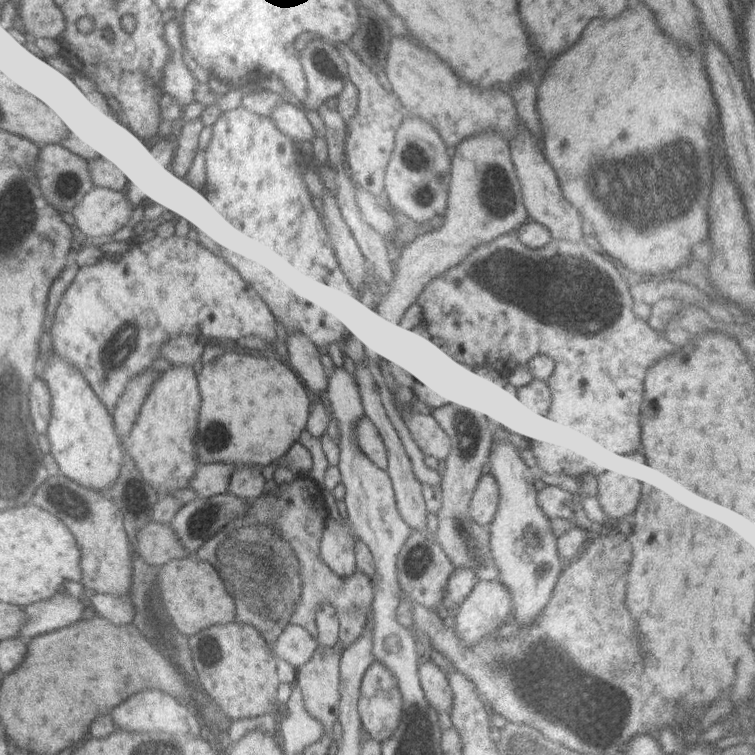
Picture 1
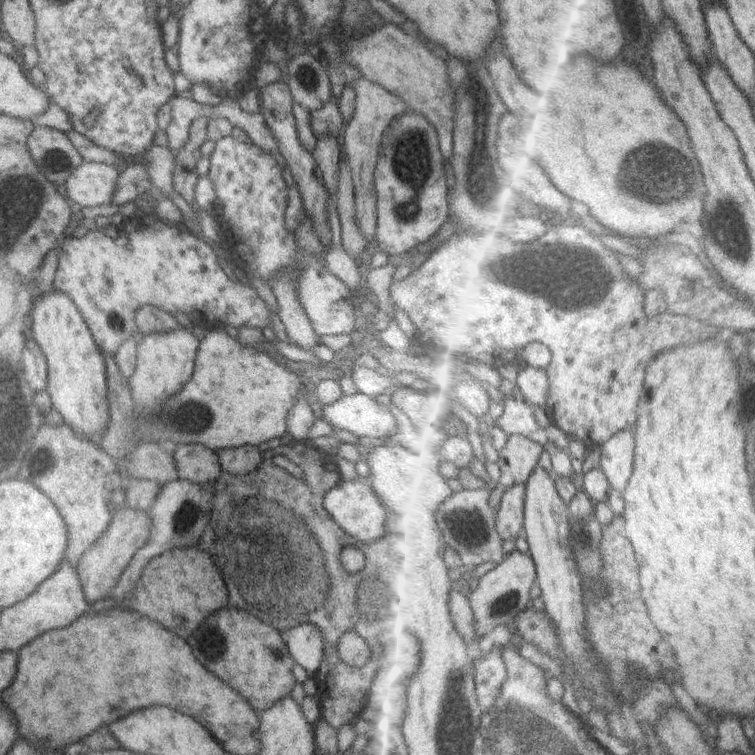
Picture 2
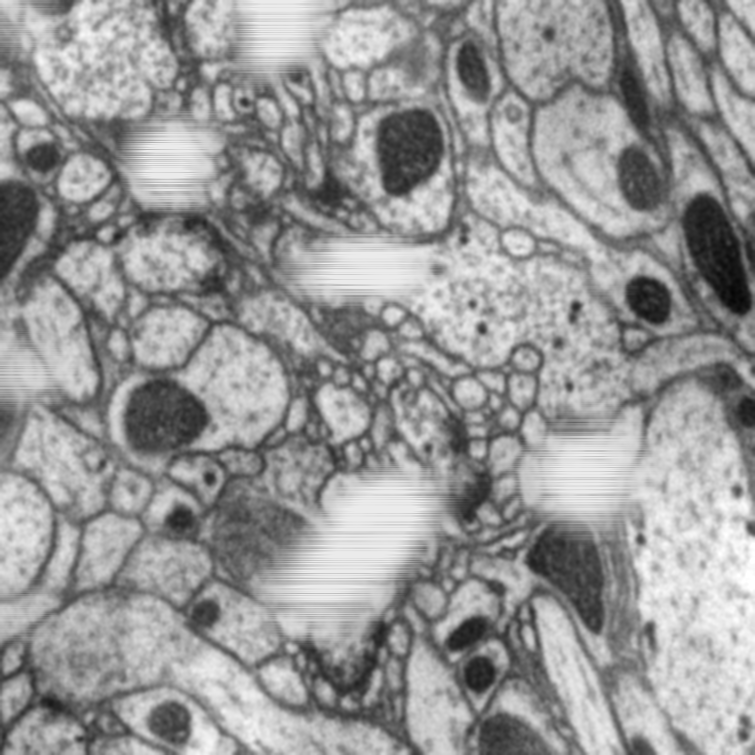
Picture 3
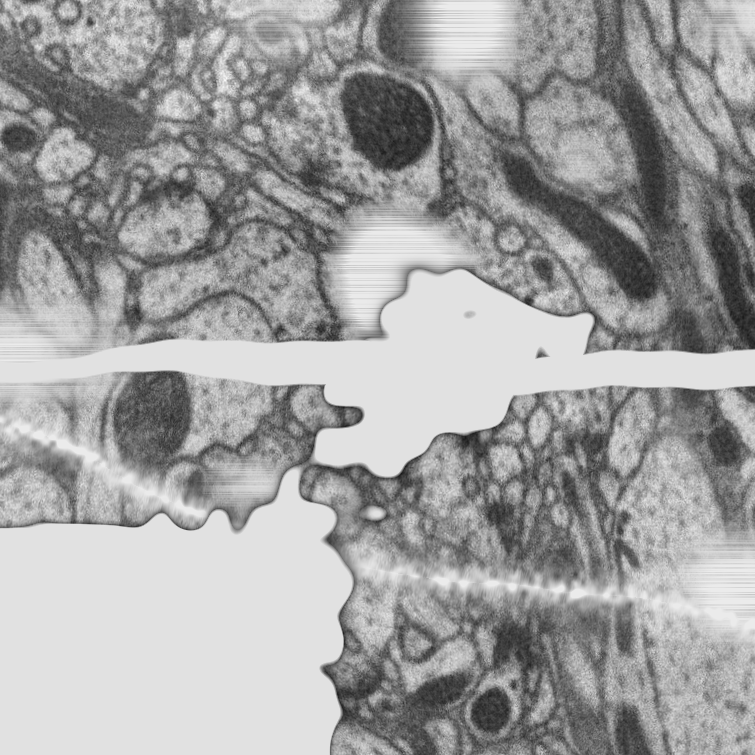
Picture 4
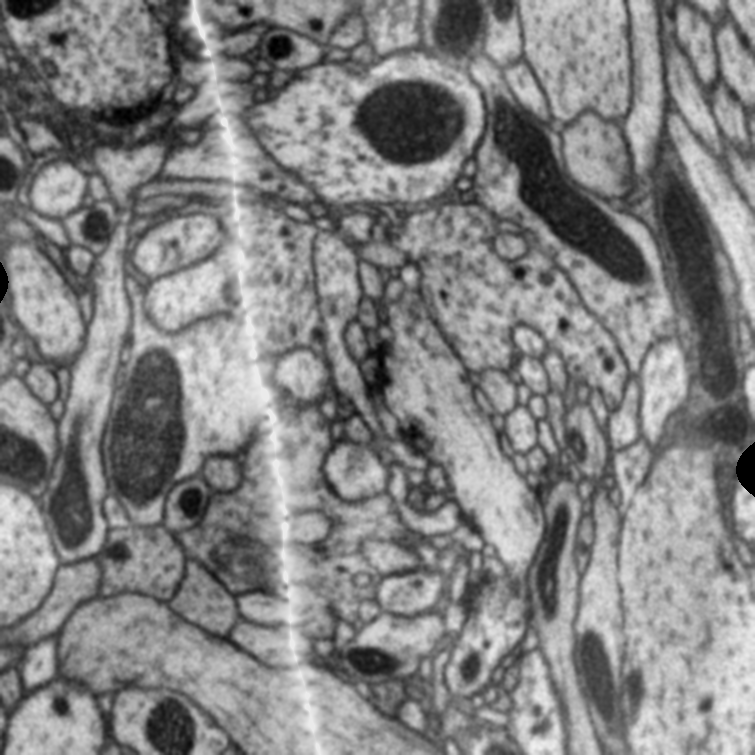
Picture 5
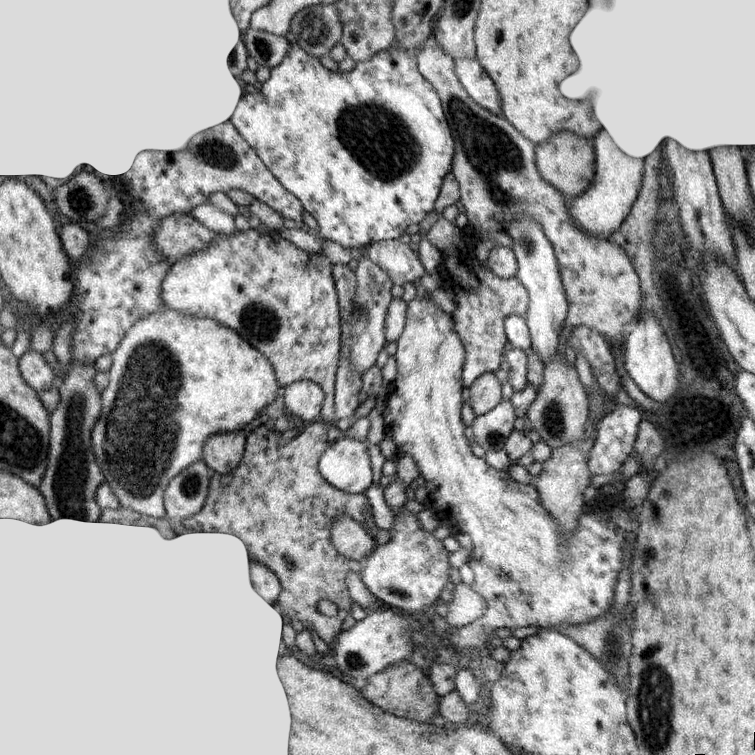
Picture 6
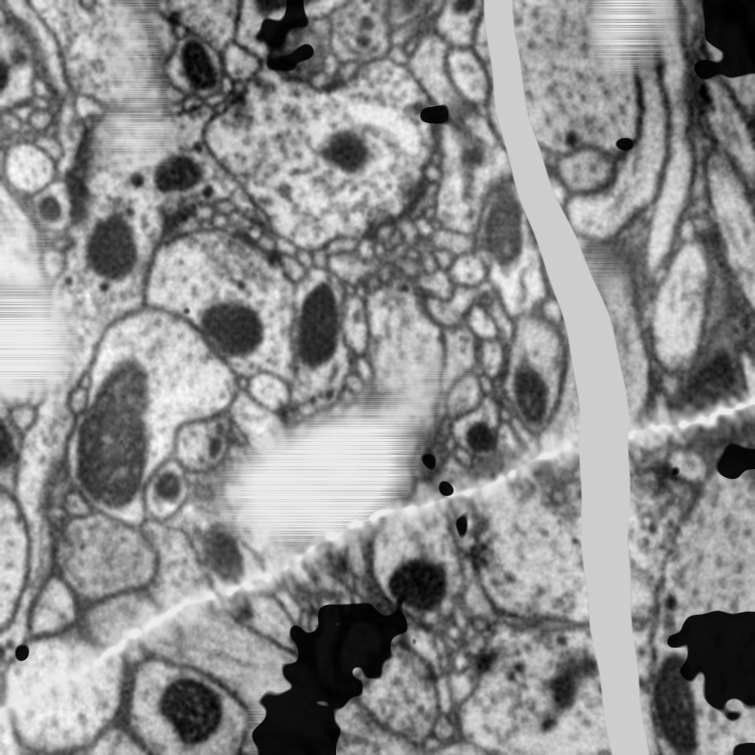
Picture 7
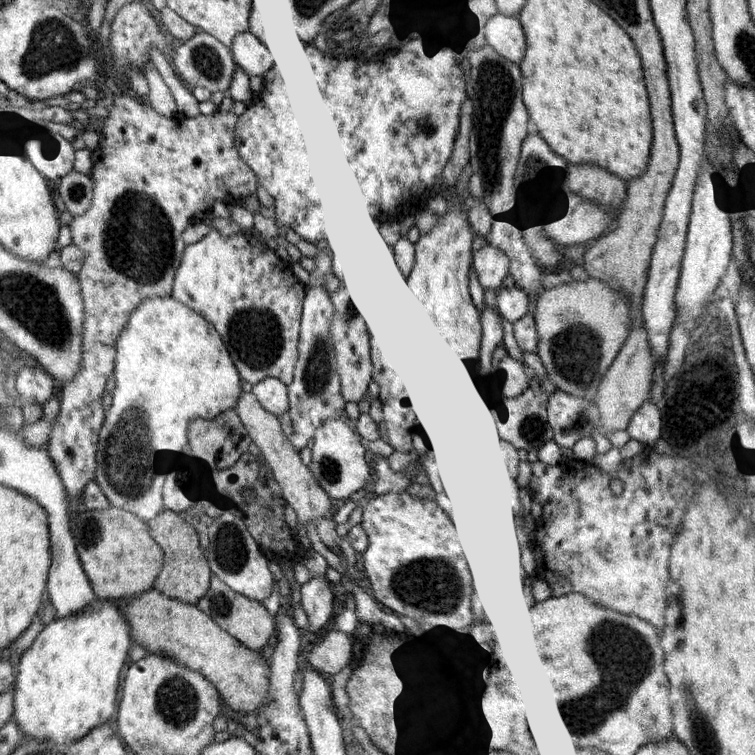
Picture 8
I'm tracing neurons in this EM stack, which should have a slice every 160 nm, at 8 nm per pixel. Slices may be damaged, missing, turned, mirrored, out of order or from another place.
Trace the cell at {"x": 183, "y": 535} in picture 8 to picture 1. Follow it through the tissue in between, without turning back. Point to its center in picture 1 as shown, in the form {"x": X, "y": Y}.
{"x": 236, "y": 671}

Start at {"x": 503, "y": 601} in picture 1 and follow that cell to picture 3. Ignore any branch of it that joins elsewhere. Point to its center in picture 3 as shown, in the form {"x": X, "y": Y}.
{"x": 473, "y": 608}

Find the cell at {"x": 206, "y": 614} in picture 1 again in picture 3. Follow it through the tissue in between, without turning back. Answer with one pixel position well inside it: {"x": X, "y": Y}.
{"x": 176, "y": 568}

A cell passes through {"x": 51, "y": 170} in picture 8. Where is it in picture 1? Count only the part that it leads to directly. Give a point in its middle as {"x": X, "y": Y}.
{"x": 105, "y": 211}

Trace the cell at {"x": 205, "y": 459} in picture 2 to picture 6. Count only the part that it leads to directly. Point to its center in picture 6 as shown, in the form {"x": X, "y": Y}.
{"x": 188, "y": 494}

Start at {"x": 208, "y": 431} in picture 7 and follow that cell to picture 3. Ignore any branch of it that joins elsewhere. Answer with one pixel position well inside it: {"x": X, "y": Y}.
{"x": 243, "y": 463}

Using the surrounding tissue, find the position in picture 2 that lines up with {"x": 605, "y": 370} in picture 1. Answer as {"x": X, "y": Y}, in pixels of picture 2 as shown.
{"x": 602, "y": 353}

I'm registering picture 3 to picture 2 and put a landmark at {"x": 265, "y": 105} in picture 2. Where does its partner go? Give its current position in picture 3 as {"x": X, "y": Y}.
{"x": 263, "y": 102}

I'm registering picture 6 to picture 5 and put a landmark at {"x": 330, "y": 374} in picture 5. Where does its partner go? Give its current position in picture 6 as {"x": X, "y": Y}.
{"x": 335, "y": 402}

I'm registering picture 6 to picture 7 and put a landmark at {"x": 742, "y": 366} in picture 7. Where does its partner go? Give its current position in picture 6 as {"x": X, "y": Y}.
{"x": 723, "y": 379}

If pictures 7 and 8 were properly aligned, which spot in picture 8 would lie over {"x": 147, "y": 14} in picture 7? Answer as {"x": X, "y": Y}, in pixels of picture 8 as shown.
{"x": 169, "y": 13}

